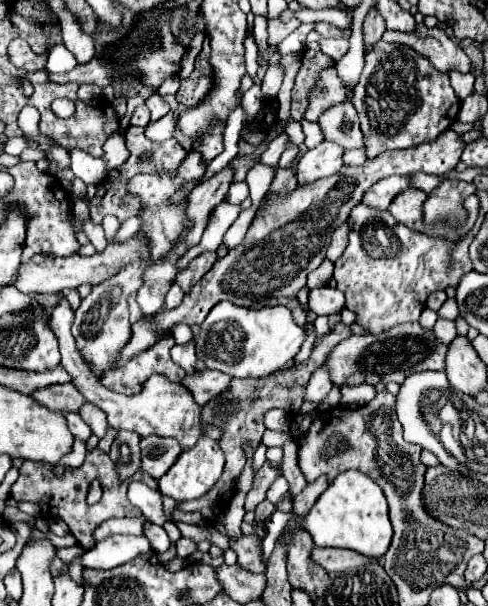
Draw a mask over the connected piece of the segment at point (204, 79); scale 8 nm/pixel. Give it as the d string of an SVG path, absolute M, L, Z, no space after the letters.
M206 36L202 52L196 58L196 68L188 78L180 80L176 98L184 106L196 106L210 94L212 84L214 84L214 74L210 64L210 38Z

